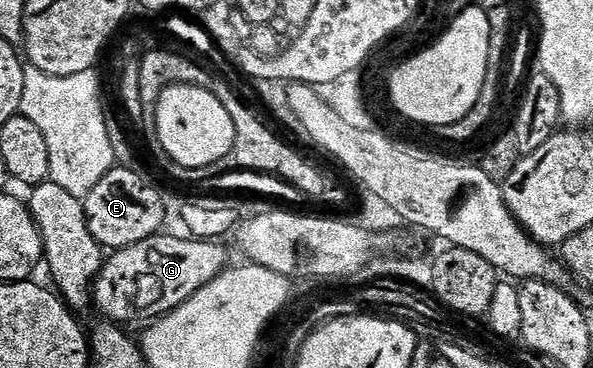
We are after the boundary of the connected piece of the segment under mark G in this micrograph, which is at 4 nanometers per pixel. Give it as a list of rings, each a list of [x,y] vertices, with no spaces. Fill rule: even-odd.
[[[166,234],[152,235],[131,247],[115,250],[105,260],[101,274],[94,280],[92,301],[110,318],[107,320],[118,325],[134,323],[137,319],[146,319],[145,321],[157,320],[170,311],[175,311],[180,304],[191,299],[196,292],[204,289],[213,279],[227,270],[226,251],[222,248],[223,244],[221,242],[193,237],[177,239],[174,235]]]

